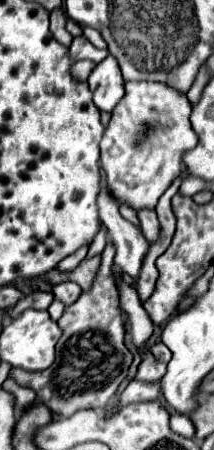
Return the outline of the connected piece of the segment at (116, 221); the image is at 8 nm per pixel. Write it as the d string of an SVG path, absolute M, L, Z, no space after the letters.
M102 188L100 196L98 196L98 206L100 206L100 218L108 230L108 242L112 242L116 248L114 264L122 272L126 272L134 278L132 288L136 290L138 272L142 270L142 260L146 258L150 244L146 242L146 238L142 236L142 232L136 226L132 226L130 222L126 222L120 216L118 204L108 194L106 188Z

